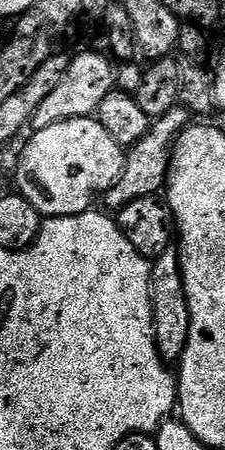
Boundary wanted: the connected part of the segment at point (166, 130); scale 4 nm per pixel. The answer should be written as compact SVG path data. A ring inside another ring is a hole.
M177 106L169 114L158 117L150 125L145 136L126 149L121 174L116 178L115 185L102 193L101 204L102 200L104 204L102 207L107 210L118 210L129 206L129 202L137 202L137 198L162 193L167 182L167 167L171 164L171 149L175 138L184 128L188 127L188 124L189 113L182 106Z

